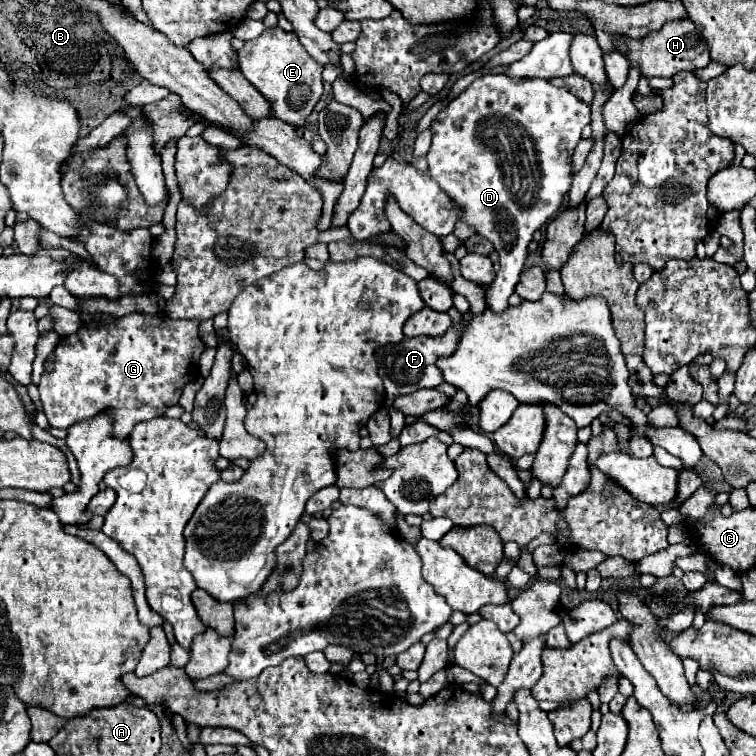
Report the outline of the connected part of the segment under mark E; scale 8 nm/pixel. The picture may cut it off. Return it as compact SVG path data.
M280 27L266 29L260 37L248 41L240 51L240 71L244 77L264 95L270 103L272 117L290 123L296 129L308 125L308 115L314 111L322 89L322 67L300 45L294 33L286 33Z

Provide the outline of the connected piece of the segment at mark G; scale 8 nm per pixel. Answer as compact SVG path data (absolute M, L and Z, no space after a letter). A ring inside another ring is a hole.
M132 313L122 319L116 319L114 325L94 325L84 323L78 335L62 337L56 347L54 369L42 373L40 397L44 403L44 413L52 427L68 429L80 421L92 419L96 415L112 415L112 435L116 439L128 439L132 427L140 421L148 421L166 413L168 407L176 405L182 393L182 387L198 377L198 359L206 345L198 335L198 319L172 321L166 313L144 315Z

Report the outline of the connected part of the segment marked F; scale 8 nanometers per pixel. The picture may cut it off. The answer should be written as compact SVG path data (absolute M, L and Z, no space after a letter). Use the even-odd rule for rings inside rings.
M464 313L460 323L454 323L442 337L404 337L400 343L394 345L386 345L382 349L376 351L376 359L378 359L378 375L384 381L386 387L386 403L384 407L390 413L390 421L392 421L392 437L396 439L404 427L404 415L400 415L400 411L396 411L396 407L392 407L392 399L396 399L396 395L408 395L414 393L418 389L434 389L438 387L444 379L436 367L436 359L440 357L448 357L452 351L456 351L456 343L460 341L460 331L464 331L464 327L470 323L472 313Z

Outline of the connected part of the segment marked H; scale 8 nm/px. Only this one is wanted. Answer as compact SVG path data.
M690 19L664 23L664 27L644 39L628 39L616 35L616 45L628 57L632 65L640 65L642 75L650 77L674 77L678 71L696 71L710 65L708 47L704 47L704 39L700 39L696 25Z

